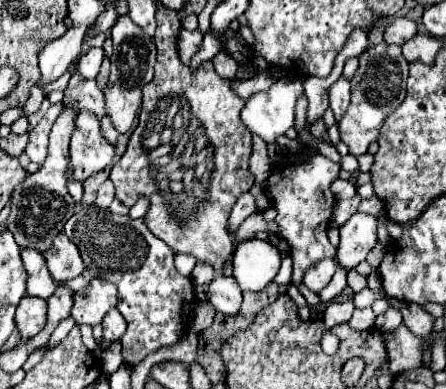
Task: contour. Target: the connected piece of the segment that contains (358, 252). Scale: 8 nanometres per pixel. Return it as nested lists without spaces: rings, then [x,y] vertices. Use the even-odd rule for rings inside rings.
[[[366,213],[352,215],[340,227],[340,245],[338,245],[338,253],[336,253],[336,261],[340,263],[340,267],[354,269],[358,263],[362,263],[366,259],[370,249],[378,243],[378,225],[382,221],[386,221],[386,227],[388,227],[388,233],[392,235],[392,239],[402,237],[402,227],[396,225],[394,221],[390,221],[386,217],[380,219],[380,217],[366,215]]]

